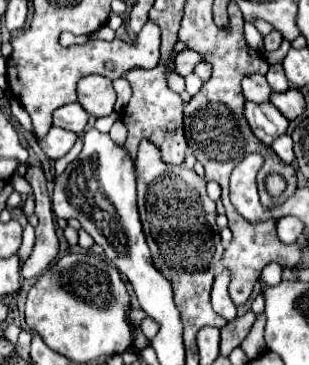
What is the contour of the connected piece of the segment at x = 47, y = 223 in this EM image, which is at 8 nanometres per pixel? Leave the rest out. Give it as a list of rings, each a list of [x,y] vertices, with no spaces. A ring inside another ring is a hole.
[[[29,165],[25,179],[33,187],[35,193],[35,215],[39,219],[39,225],[35,227],[35,245],[29,255],[29,259],[21,267],[21,275],[25,279],[39,277],[41,271],[47,269],[47,265],[57,257],[59,253],[59,239],[55,235],[55,223],[53,223],[53,211],[51,211],[51,199],[47,193],[47,179],[41,169],[41,165]]]

